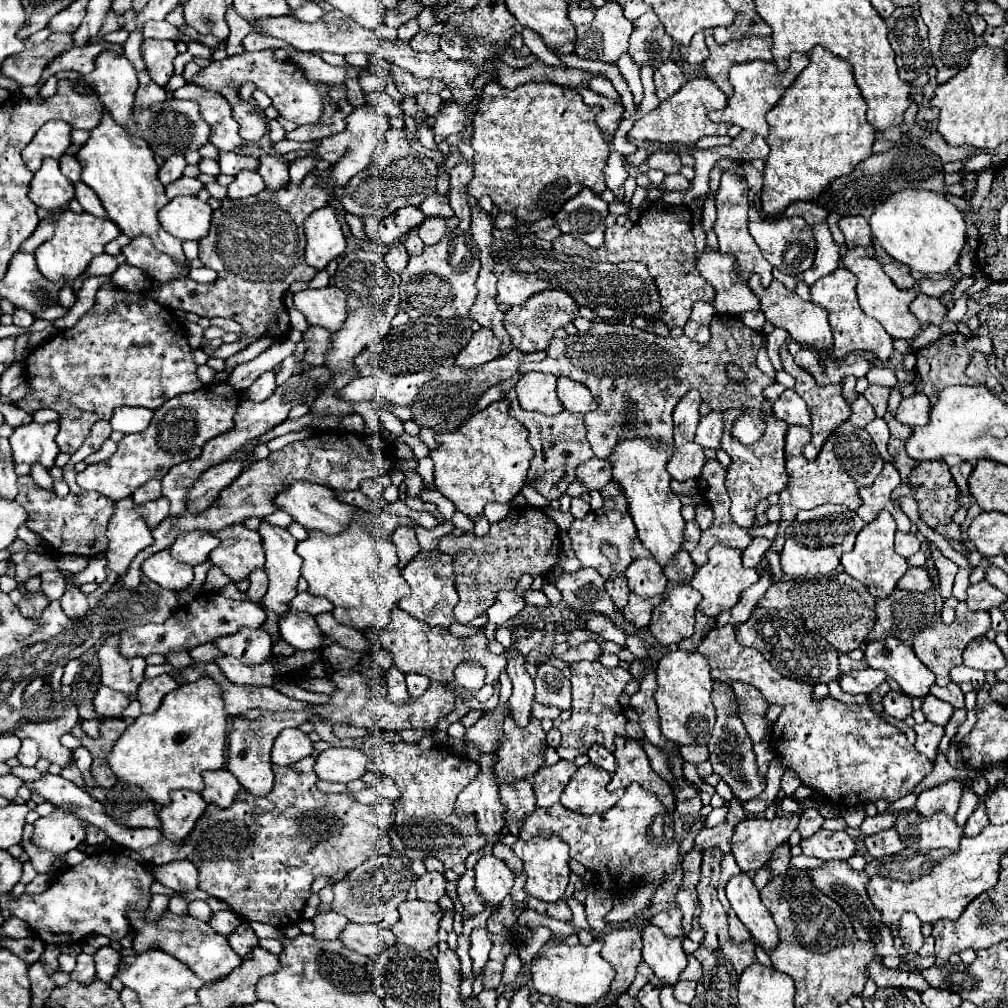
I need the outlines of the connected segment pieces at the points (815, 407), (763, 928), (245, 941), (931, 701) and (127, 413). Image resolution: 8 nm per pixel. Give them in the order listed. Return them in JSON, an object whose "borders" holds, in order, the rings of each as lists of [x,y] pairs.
{"borders":[[[[783,349],[781,351],[781,361],[783,361],[783,369],[795,377],[795,391],[807,401],[807,407],[809,407],[809,413],[811,413],[811,433],[813,433],[813,439],[811,439],[811,445],[803,449],[803,455],[813,461],[819,453],[819,449],[823,447],[827,435],[843,421],[849,419],[851,415],[851,407],[847,405],[847,401],[841,397],[841,385],[817,385],[817,381],[813,379],[811,373],[807,373],[803,367],[799,367],[795,361],[793,361],[793,355],[789,353],[789,349]]],[[[747,873],[733,875],[725,887],[731,909],[741,919],[741,923],[751,931],[757,945],[763,945],[765,951],[775,947],[779,941],[779,931],[771,919],[771,913],[761,903],[759,891],[753,885],[753,879]]],[[[241,921],[241,925],[227,937],[229,943],[231,943],[231,949],[239,955],[239,957],[247,957],[251,947],[259,943],[257,935],[251,931],[249,923],[247,921]]],[[[927,695],[925,701],[923,701],[921,711],[925,713],[925,719],[927,719],[927,721],[945,727],[945,725],[949,723],[949,719],[951,719],[951,715],[953,715],[955,709],[953,709],[949,703],[939,701],[939,699],[933,697],[933,695]]],[[[119,407],[115,409],[111,417],[111,427],[121,433],[135,433],[143,431],[153,417],[153,411],[147,411],[143,407]]]]}

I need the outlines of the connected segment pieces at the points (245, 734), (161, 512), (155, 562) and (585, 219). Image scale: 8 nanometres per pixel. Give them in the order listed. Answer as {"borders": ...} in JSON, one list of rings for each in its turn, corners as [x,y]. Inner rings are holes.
{"borders":[[[[245,711],[233,719],[229,735],[229,757],[227,769],[239,779],[239,783],[253,795],[265,795],[273,787],[271,771],[271,747],[275,737],[287,727],[299,727],[303,721],[311,719],[313,711]]],[[[159,497],[155,501],[139,505],[137,511],[143,515],[143,519],[147,519],[147,527],[155,529],[169,515],[169,499],[167,497]]],[[[163,549],[155,557],[149,557],[141,569],[151,581],[155,581],[157,585],[169,591],[187,589],[193,581],[193,567],[187,563],[175,561],[169,555],[169,549]]],[[[583,189],[555,215],[555,225],[561,233],[571,233],[591,247],[601,247],[608,214],[608,203],[591,189]]]]}

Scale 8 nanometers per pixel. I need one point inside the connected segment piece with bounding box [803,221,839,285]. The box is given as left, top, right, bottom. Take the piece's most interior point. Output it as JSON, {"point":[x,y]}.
{"point":[826,260]}

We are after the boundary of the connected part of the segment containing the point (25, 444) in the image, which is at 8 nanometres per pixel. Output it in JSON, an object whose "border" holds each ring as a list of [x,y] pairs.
{"border":[[[27,423],[15,427],[9,437],[13,461],[15,463],[41,463],[45,469],[53,467],[55,457],[59,455],[55,447],[55,435],[59,433],[59,423]]]}

